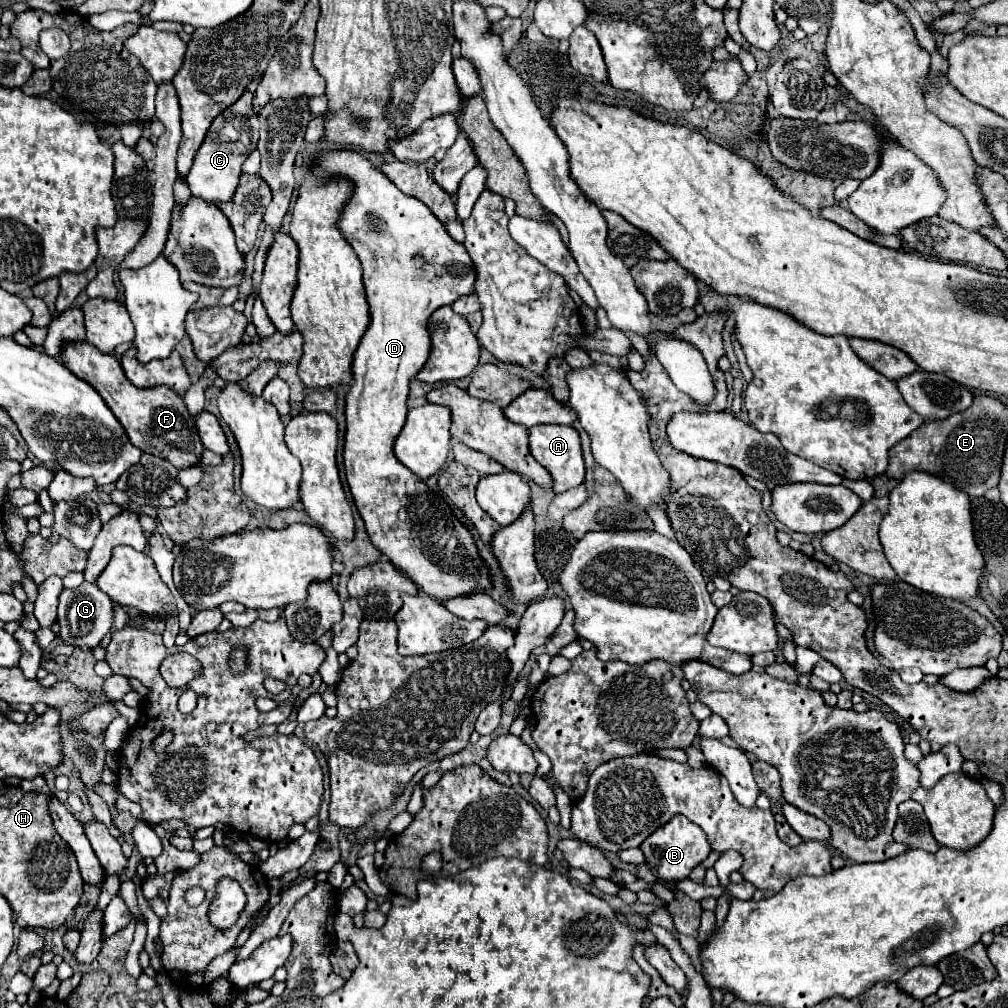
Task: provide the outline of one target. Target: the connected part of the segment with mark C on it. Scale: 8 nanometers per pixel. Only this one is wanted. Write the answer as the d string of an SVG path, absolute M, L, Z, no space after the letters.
M245 91L231 107L227 107L221 115L217 115L205 135L203 145L199 147L191 171L187 175L189 189L195 197L201 197L211 203L229 201L239 185L241 165L249 157L249 153L257 147L259 139L259 119L253 113L253 93Z

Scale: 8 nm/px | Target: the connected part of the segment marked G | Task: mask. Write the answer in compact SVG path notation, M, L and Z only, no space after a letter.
M85 581L75 589L63 589L59 595L59 613L57 613L57 619L61 623L59 637L69 645L75 647L89 645L91 649L95 649L101 643L101 639L111 631L113 607L115 603L95 583Z

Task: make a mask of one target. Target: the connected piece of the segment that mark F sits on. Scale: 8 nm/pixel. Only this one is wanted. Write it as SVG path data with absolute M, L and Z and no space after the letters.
M71 341L65 343L61 349L61 361L63 365L77 375L79 379L87 381L109 405L113 415L119 419L119 423L125 427L129 441L141 449L141 443L145 443L145 451L159 455L167 459L171 465L177 469L187 469L195 467L201 461L203 445L197 435L195 419L189 415L183 399L169 387L149 387L149 389L139 389L135 387L123 373L123 367L117 357L105 355L97 351L87 341Z

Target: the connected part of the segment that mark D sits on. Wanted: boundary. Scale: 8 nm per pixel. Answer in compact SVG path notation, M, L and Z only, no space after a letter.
M333 151L321 153L315 159L315 171L321 177L341 175L355 183L355 193L349 199L345 211L339 217L339 229L349 245L355 249L361 267L363 267L363 285L365 297L369 303L369 327L361 337L361 343L353 355L353 383L345 395L345 445L343 445L343 463L345 477L351 489L355 507L365 521L365 531L371 543L385 555L389 561L405 573L421 591L437 601L449 601L473 593L483 593L493 587L493 577L479 555L477 541L473 533L455 517L451 507L431 491L425 481L413 475L395 455L393 443L399 431L405 425L407 417L407 397L409 381L421 371L431 351L431 335L427 329L429 317L435 309L443 305L453 305L461 295L473 293L475 269L465 247L449 237L441 221L431 213L431 209L407 197L403 191L393 187L385 175L371 165L365 157L351 151Z

